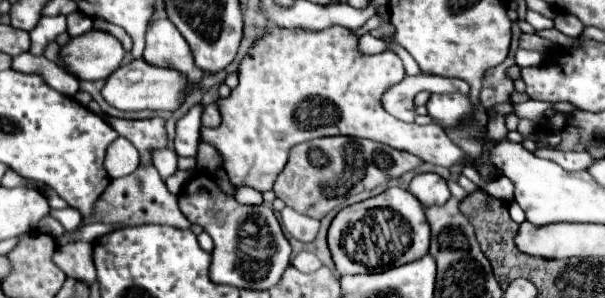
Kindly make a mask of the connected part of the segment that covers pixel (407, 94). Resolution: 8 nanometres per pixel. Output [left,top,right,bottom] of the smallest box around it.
[382,76,470,122]

